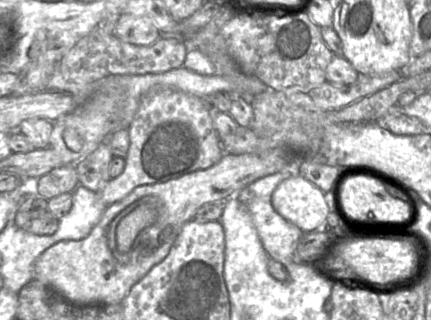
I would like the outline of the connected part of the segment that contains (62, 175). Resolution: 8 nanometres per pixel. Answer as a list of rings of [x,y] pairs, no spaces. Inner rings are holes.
[[[64,165],[37,178],[36,191],[39,197],[49,200],[64,193],[71,193],[78,184],[75,166]]]

